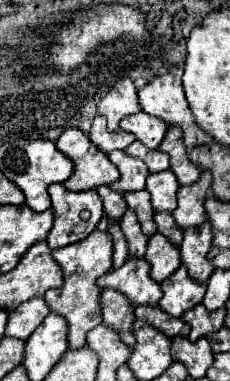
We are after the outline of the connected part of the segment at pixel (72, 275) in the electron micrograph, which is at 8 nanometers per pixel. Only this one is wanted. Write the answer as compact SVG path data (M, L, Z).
M94 230L88 238L72 246L52 250L52 256L64 272L64 284L56 290L48 290L44 294L44 300L52 312L60 314L66 320L68 348L82 348L86 344L86 334L98 324L102 324L102 314L100 314L100 304L98 304L100 288L96 286L96 280L112 268L112 238L108 232Z

